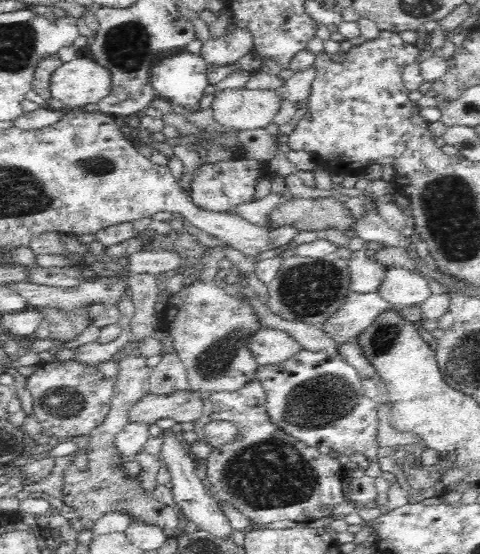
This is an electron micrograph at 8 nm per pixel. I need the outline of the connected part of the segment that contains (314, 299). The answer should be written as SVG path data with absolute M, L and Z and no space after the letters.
M347 246L336 247L334 252L318 258L292 255L285 258L281 269L267 285L270 311L284 320L306 323L323 330L323 326L347 302L351 290L349 260L353 251Z

